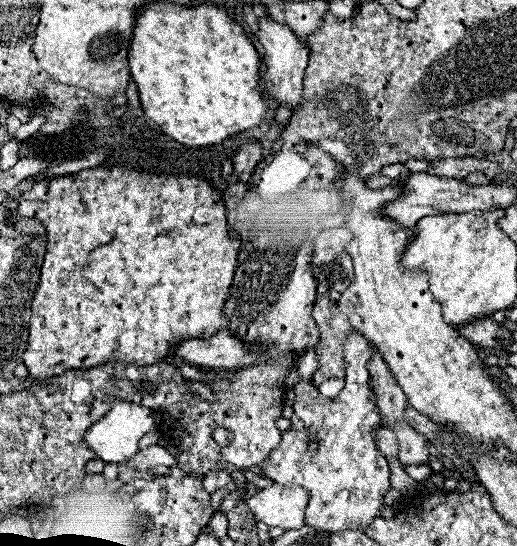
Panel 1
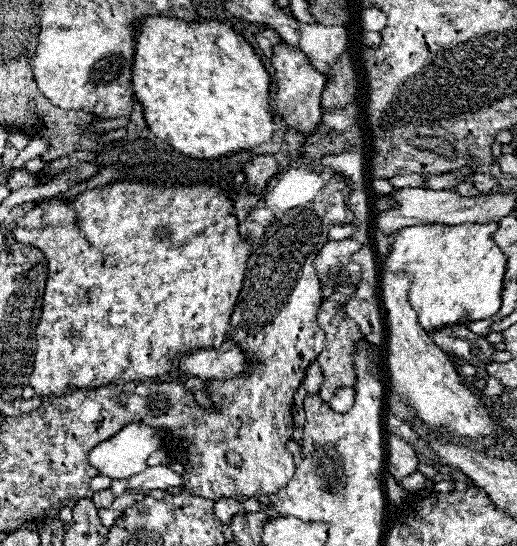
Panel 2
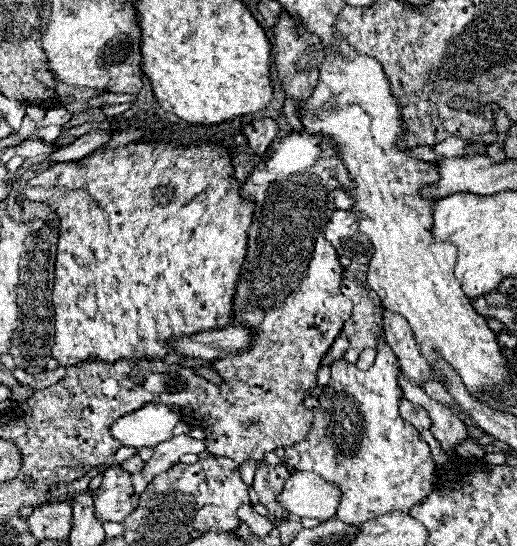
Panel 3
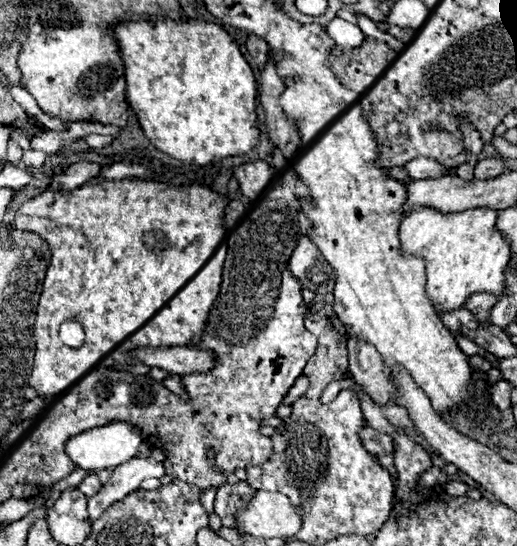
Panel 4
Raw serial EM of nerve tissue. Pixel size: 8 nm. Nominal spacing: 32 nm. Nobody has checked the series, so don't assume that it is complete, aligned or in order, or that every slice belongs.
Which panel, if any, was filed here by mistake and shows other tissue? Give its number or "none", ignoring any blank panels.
none

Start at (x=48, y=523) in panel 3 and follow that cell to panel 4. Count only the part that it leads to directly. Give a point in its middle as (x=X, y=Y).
(x=0, y=544)

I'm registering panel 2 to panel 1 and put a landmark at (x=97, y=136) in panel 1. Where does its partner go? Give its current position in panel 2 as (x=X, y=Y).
(x=97, y=159)

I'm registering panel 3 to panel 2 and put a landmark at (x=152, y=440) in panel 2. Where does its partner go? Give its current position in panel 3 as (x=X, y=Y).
(x=173, y=414)

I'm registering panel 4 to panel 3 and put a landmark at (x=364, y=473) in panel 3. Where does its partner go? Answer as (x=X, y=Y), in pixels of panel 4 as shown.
(x=326, y=495)

